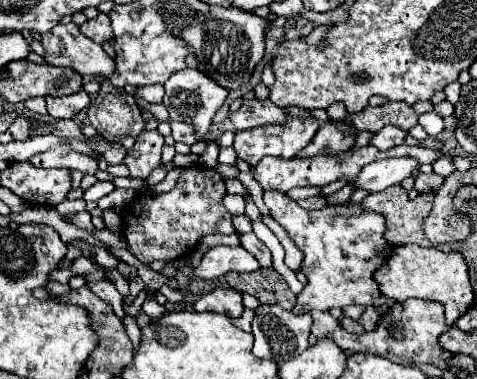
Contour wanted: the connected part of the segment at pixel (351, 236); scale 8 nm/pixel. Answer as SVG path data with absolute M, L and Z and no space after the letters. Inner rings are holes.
M265 191L263 201L271 211L271 217L287 229L289 237L303 251L301 273L307 275L307 285L303 293L297 295L293 313L299 315L313 309L327 311L331 307L347 305L391 307L395 303L393 299L385 297L373 281L373 273L377 271L377 267L387 261L387 255L383 253L393 249L385 241L387 221L381 213L365 209L361 203L327 205L319 211L305 211L285 193L277 191Z

